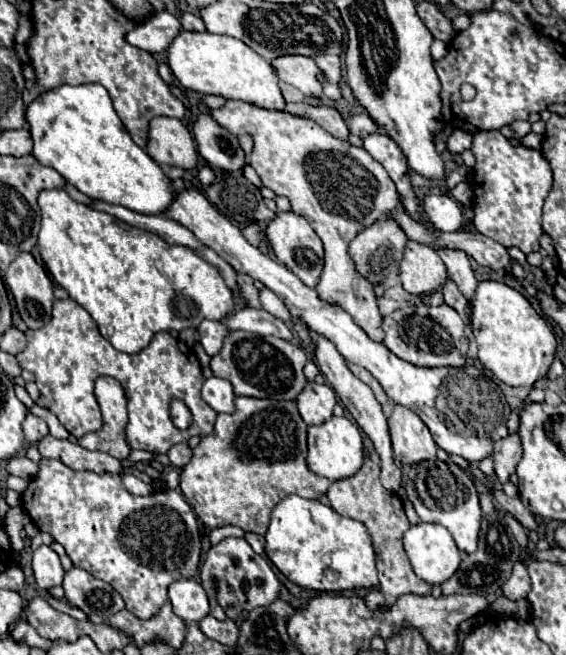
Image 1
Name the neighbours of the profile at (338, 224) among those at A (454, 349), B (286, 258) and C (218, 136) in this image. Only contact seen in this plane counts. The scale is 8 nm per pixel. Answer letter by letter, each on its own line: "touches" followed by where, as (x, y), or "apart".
A: touches (382, 329)
B: touches (318, 236)
C: touches (223, 126)

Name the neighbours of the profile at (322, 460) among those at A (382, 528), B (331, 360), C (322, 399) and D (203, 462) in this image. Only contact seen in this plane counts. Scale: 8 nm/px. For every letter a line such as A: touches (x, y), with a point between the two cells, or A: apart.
A: touches (353, 474)
B: touches (357, 425)
C: touches (321, 422)
D: touches (306, 461)

